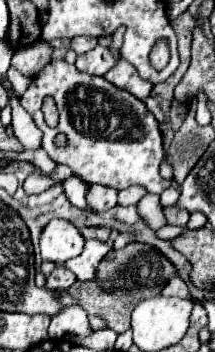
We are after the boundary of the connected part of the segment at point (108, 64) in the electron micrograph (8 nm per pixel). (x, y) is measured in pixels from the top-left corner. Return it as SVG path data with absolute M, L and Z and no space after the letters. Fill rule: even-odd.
M96 46L94 50L80 54L76 60L76 68L90 76L104 76L114 64L116 64L114 54L104 46Z

